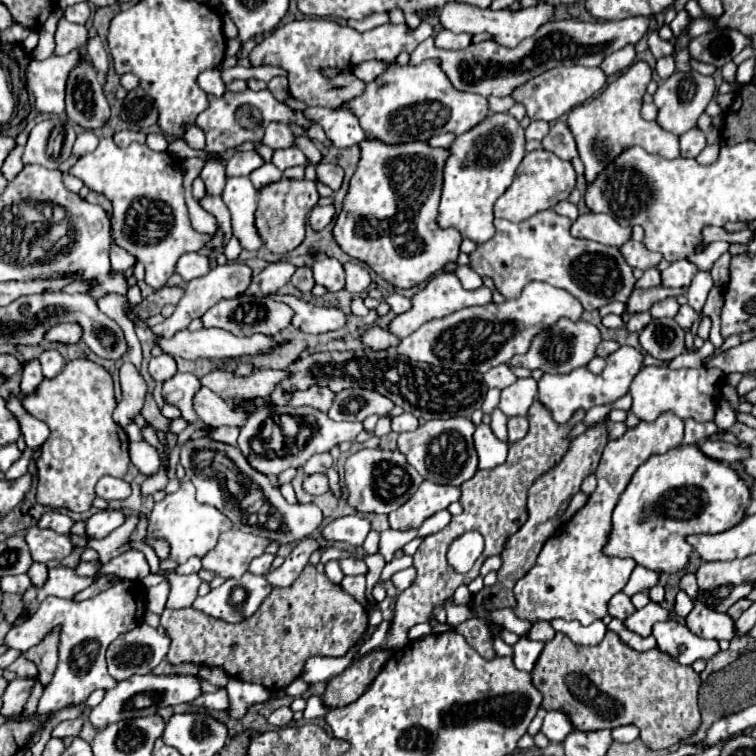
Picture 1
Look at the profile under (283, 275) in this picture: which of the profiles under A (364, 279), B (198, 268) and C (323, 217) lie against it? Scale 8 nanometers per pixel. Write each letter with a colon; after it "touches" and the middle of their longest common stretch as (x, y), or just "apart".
A: apart
B: apart
C: apart

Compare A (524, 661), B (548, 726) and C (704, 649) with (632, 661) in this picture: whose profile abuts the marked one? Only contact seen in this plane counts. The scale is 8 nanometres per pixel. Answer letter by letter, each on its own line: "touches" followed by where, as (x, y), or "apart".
A: touches (538, 658)
B: touches (563, 712)
C: touches (673, 657)

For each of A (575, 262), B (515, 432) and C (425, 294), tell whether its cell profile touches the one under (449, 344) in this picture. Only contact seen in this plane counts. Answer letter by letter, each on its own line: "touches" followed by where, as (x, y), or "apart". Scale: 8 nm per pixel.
A: touches (553, 286)
B: apart
C: touches (445, 315)

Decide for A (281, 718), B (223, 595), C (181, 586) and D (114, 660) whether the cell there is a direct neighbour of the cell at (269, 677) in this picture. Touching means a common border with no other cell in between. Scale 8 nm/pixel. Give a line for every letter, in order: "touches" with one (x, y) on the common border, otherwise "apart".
A: apart
B: touches (230, 622)
C: touches (178, 608)
D: touches (169, 643)

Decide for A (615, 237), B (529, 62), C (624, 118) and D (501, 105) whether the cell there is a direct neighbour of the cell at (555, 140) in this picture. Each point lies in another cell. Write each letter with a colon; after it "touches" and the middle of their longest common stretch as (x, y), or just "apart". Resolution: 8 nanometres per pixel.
A: apart
B: apart
C: touches (573, 136)
D: apart

